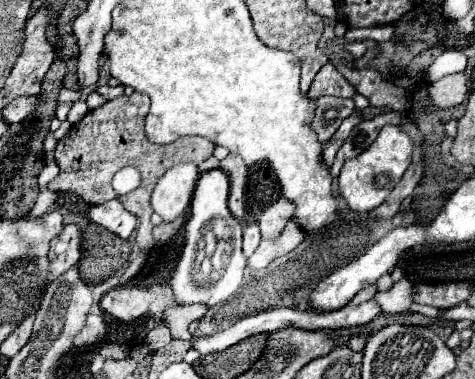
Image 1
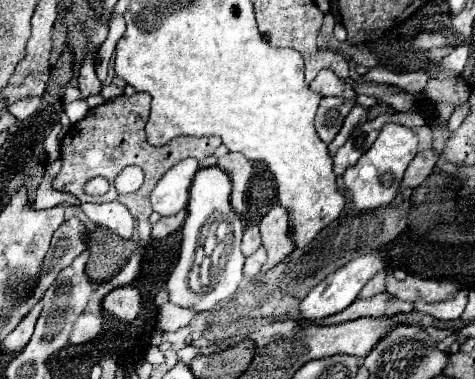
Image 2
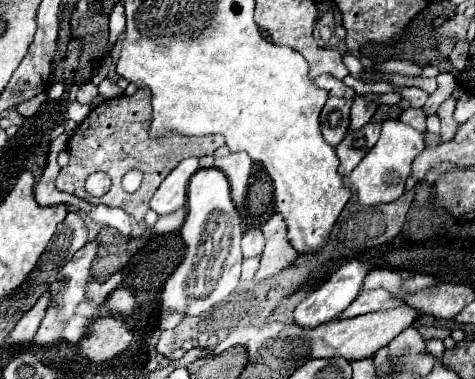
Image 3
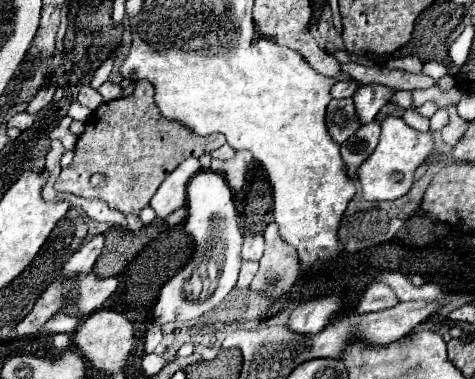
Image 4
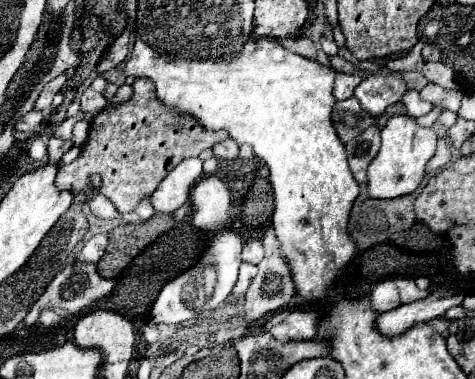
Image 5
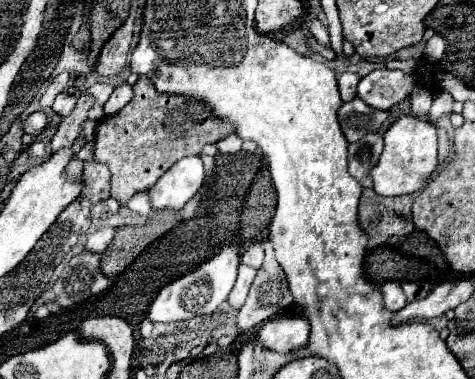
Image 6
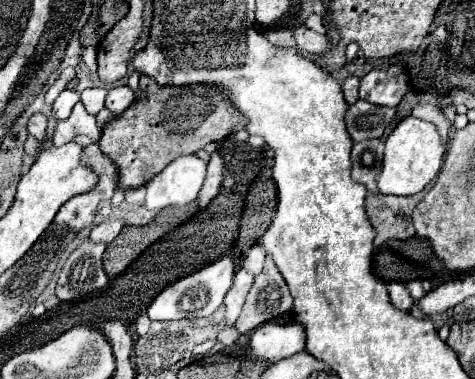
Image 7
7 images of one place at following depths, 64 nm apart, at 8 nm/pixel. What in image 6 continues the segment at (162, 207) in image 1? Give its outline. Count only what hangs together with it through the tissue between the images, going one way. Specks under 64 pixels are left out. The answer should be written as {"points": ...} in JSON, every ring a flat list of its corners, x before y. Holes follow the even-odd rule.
{"points":[[200,156,182,158,174,166,170,166,148,190,150,206,154,210,162,208,182,210,184,204,192,200,194,194,202,188,202,184,204,184,204,166]]}

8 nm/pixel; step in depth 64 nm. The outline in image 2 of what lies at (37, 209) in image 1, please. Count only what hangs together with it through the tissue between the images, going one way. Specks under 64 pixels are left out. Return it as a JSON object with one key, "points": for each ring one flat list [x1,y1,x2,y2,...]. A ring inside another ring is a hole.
{"points":[[44,178,38,186,38,192,36,192,36,200,34,200,34,206,38,210,46,210,46,208,52,208,52,206,58,206,58,204,80,204,74,196,70,194,64,194,64,192,58,192,52,188,52,178]]}

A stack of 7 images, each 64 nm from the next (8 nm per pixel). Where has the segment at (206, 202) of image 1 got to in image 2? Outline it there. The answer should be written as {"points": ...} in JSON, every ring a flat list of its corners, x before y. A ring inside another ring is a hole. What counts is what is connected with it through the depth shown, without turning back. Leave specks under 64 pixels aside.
{"points":[[220,168,198,170,190,186,188,218,182,226,180,260,166,282,168,300,182,308,204,312,234,296,244,266,240,240,242,220,230,206,230,178]]}

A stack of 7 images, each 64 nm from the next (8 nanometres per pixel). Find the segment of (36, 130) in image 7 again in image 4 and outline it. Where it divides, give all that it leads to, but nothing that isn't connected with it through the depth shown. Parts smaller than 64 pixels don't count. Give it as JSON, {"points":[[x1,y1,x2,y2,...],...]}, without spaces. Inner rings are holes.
{"points":[[22,112,22,114,16,114,16,116,8,122,8,126,18,128,18,130,28,130,28,128,32,128,34,122,36,122,36,116,34,116,34,114]]}

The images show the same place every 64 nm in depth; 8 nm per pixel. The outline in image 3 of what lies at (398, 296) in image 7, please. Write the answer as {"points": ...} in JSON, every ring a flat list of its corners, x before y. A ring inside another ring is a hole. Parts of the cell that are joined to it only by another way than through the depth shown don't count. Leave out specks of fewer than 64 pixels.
{"points":[[374,288,374,290,360,290,358,298,340,314,340,318,352,318,368,312,378,312,378,310,390,310,400,306,402,300,398,300,394,294,390,294,384,288]]}

